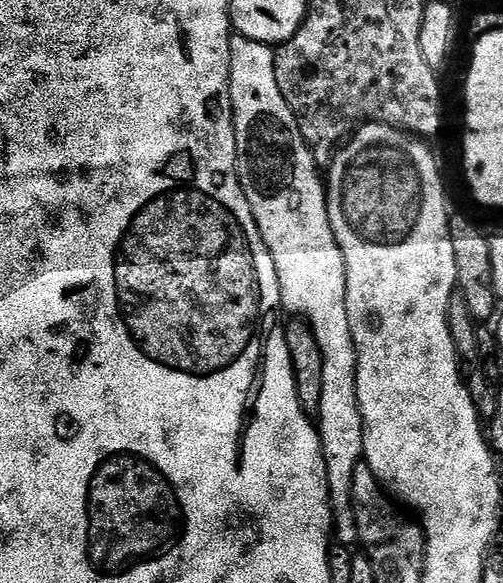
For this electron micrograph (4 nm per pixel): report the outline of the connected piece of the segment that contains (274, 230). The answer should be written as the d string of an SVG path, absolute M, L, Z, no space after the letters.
M233 33L230 40L230 100L236 133L238 180L250 204L250 212L254 212L258 232L274 260L281 307L307 322L318 340L318 348L322 348L322 404L318 429L328 473L334 538L339 545L352 548L360 540L352 493L354 472L364 457L364 421L356 391L356 345L354 336L350 336L350 316L346 312L346 264L330 228L326 186L312 150L298 128L298 120L278 88L273 47Z

